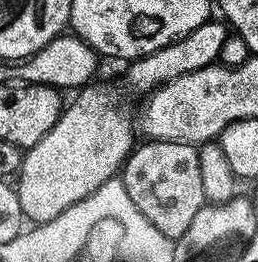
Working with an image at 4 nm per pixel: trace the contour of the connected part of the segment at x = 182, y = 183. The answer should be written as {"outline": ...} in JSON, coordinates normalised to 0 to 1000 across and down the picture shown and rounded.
{"outline":[[[585,531],[539,542],[473,626],[465,679],[481,721],[496,721],[496,752],[512,752],[512,782],[667,920],[686,920],[729,878],[744,828],[802,779],[767,573],[748,546]]]}

